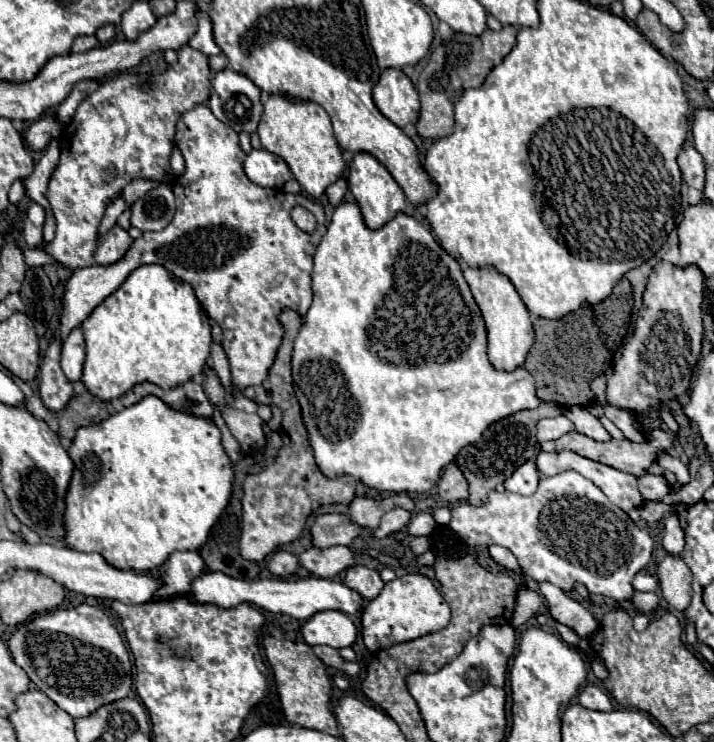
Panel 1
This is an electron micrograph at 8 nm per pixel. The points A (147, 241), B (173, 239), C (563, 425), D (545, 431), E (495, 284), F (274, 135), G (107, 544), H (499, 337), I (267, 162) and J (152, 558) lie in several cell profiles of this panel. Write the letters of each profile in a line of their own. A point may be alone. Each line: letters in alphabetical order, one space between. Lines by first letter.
A B
C D
E H
F
G J
I

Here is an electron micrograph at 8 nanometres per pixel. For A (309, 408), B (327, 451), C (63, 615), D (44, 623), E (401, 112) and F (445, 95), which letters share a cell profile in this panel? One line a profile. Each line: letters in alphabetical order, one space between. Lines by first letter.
A B
C D
E
F

